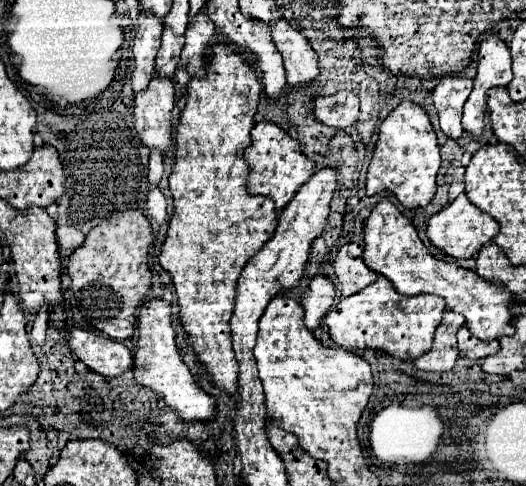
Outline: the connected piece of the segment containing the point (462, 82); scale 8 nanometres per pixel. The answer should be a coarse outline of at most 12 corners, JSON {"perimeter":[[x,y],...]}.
{"perimeter":[[444,76],[432,94],[440,128],[462,136],[472,80]]}

